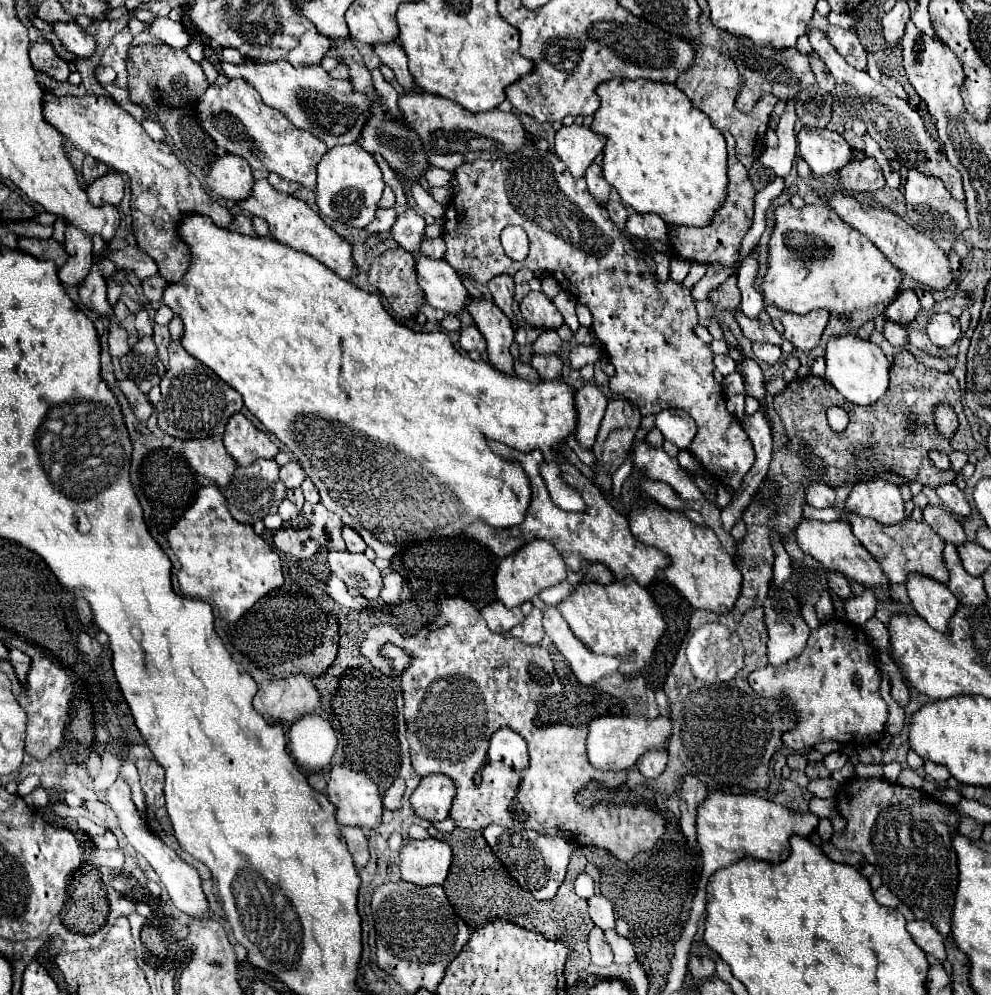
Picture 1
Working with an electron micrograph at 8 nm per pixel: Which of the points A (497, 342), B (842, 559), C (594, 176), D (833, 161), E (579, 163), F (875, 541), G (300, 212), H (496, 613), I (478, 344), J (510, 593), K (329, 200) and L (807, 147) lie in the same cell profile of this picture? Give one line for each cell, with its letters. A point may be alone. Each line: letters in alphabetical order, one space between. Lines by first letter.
A
B
C
D L
E
F
G
H
I
J
K

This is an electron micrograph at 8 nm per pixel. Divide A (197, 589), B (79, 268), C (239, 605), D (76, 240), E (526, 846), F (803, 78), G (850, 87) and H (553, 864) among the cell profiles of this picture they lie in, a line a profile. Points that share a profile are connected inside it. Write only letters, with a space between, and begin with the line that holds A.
A C
B D
E H
F
G

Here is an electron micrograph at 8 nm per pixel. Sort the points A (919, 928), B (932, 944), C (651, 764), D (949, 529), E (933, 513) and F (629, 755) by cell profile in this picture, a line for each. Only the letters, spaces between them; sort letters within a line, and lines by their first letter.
A B
C
D E
F

